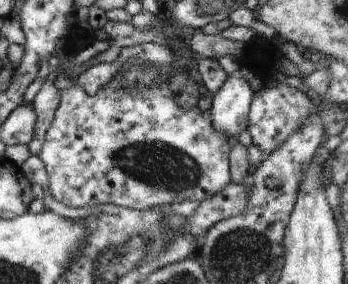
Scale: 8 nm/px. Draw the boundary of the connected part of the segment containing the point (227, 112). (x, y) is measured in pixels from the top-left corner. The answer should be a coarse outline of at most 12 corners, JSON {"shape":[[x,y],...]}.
{"shape":[[228,74],[212,98],[211,125],[232,137],[248,129],[254,91]]}

